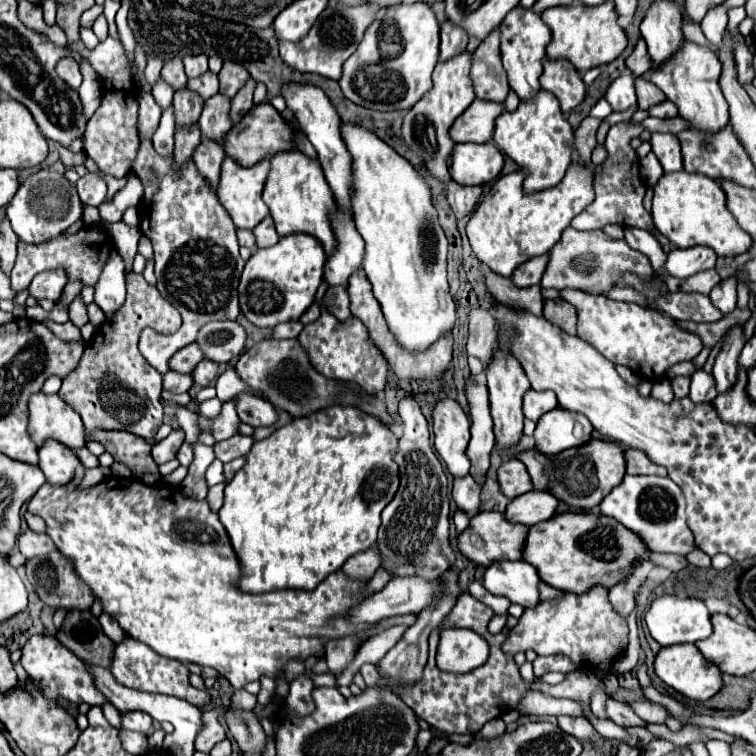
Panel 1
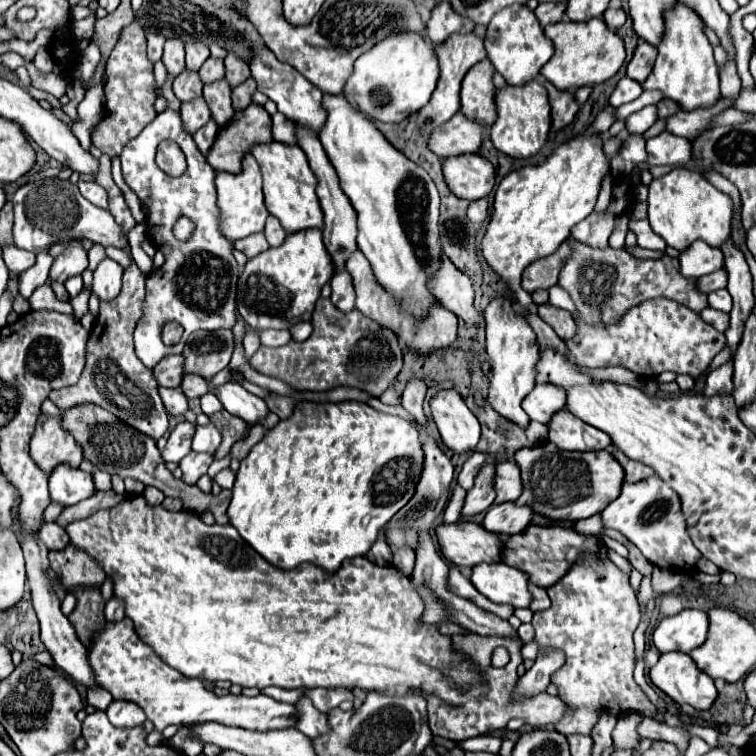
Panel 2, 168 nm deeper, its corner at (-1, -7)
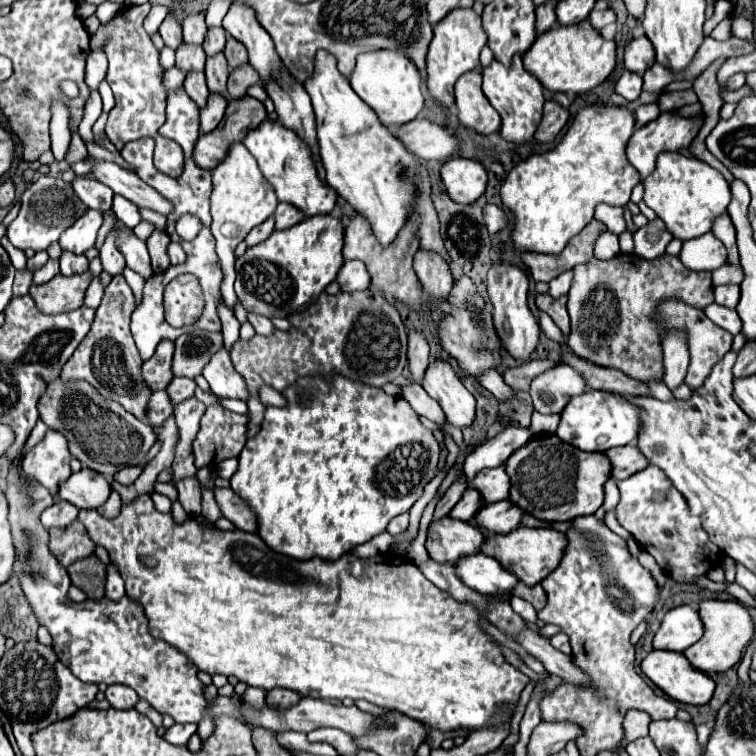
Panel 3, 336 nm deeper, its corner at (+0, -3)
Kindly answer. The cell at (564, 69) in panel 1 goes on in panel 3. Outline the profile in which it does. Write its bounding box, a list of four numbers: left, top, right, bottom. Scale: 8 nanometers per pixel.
[535,100,569,142]

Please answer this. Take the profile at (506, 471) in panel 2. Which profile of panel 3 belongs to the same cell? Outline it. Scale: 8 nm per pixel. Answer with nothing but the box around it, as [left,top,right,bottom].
[469,466,511,502]

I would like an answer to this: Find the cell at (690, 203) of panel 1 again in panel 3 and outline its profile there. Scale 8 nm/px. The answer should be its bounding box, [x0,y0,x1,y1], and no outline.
[643,152,731,242]

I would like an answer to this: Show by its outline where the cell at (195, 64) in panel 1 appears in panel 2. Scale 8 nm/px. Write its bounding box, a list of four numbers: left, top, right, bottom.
[186,42,210,70]

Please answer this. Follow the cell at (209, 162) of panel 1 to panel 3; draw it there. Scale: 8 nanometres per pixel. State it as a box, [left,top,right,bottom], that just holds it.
[201,94,227,134]

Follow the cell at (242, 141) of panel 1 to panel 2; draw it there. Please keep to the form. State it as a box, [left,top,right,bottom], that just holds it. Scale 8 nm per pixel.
[206,104,272,174]

